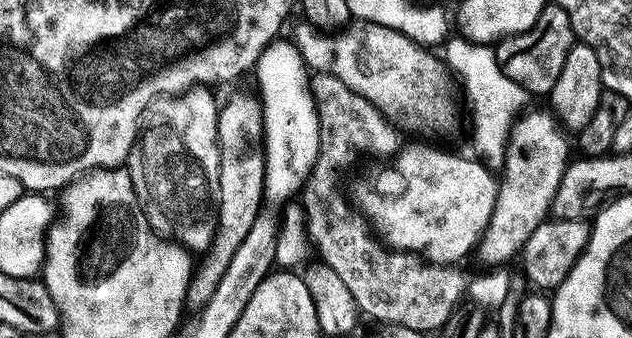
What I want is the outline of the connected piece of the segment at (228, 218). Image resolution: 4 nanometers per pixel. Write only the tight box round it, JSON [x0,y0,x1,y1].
[186,91,265,308]

